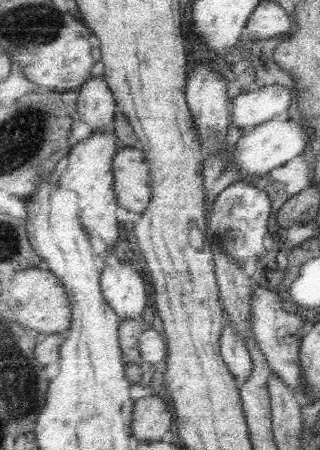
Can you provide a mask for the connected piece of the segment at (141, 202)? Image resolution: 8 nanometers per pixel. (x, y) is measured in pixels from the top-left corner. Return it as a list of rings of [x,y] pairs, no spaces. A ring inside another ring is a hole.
[[[122,147],[112,158],[112,189],[116,206],[141,214],[150,199],[150,178],[140,148]]]

